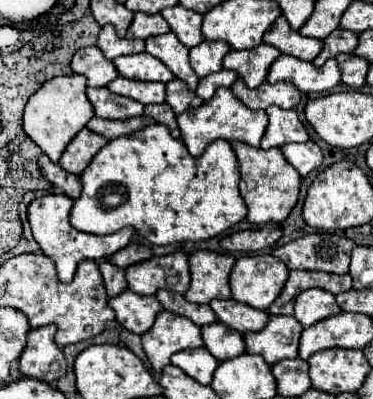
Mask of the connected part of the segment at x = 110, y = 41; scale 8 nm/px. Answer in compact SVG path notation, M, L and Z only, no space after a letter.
M103 26L99 32L99 40L97 46L103 50L105 58L113 60L117 56L127 56L127 54L137 54L143 52L145 44L143 40L127 40L127 38L119 38L115 34L113 26Z

